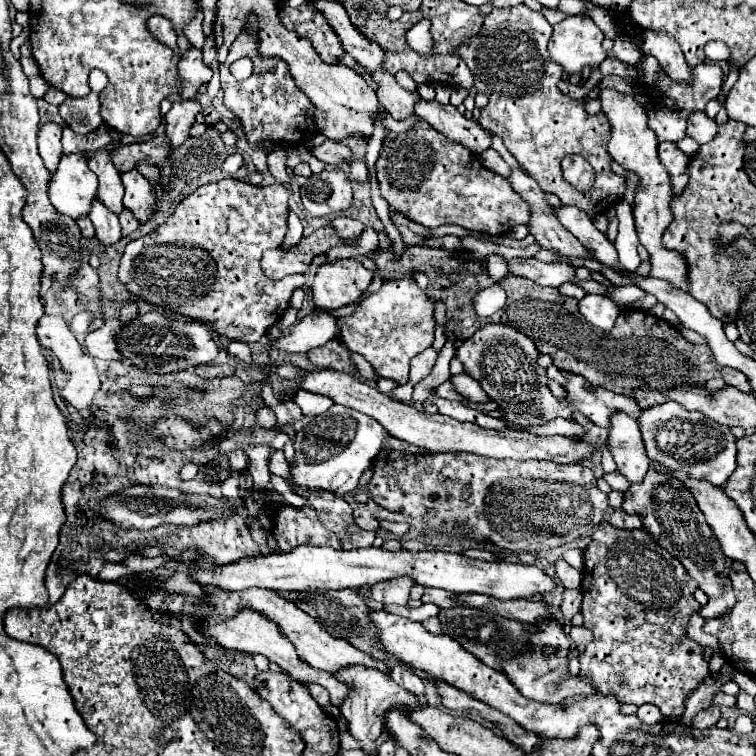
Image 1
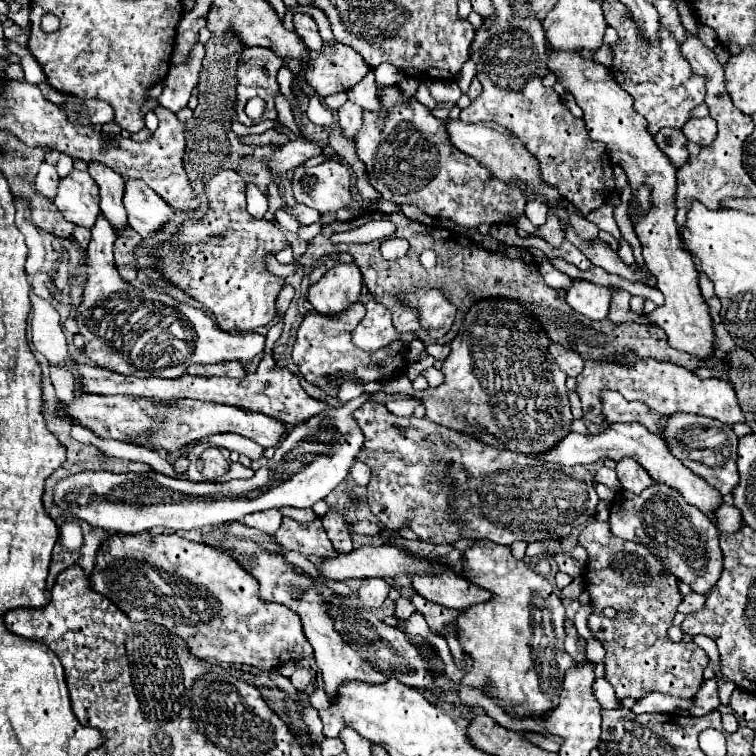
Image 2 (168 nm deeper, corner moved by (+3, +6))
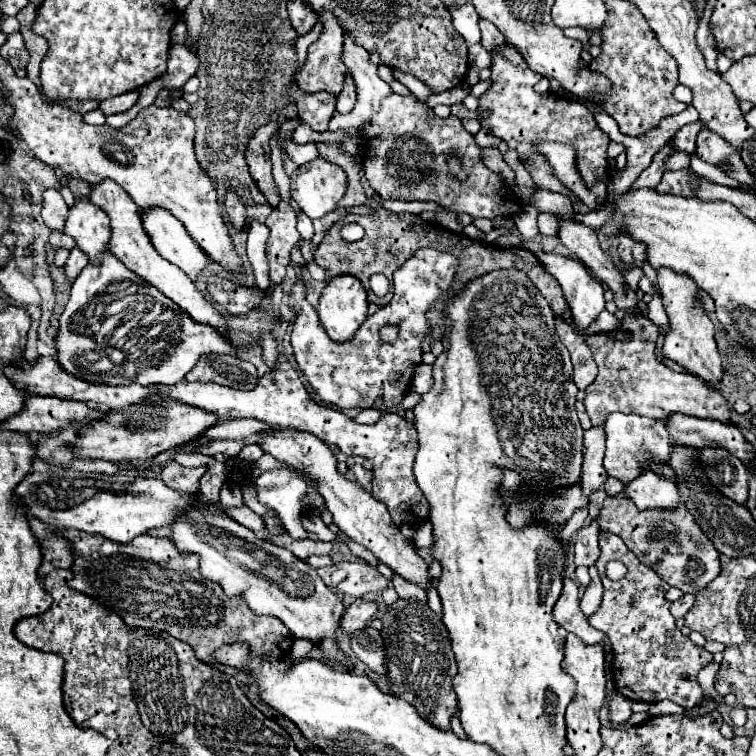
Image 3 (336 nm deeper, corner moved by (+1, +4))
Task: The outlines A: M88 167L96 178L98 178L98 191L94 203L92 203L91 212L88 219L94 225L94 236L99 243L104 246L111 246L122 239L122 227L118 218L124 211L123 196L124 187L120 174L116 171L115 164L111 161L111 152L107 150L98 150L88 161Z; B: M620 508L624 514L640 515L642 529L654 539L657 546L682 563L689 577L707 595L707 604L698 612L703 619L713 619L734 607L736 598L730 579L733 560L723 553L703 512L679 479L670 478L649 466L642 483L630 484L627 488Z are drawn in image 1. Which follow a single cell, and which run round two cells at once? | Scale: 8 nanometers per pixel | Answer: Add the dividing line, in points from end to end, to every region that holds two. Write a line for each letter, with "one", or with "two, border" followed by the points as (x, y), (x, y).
A: two, border (96, 197), (106, 206), (117, 216)
B: one

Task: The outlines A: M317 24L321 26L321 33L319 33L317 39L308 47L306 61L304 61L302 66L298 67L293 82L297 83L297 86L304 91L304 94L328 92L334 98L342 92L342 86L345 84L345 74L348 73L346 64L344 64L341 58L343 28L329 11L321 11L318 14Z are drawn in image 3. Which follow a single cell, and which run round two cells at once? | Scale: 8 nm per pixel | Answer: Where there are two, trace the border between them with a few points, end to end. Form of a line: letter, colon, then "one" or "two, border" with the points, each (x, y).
A: one

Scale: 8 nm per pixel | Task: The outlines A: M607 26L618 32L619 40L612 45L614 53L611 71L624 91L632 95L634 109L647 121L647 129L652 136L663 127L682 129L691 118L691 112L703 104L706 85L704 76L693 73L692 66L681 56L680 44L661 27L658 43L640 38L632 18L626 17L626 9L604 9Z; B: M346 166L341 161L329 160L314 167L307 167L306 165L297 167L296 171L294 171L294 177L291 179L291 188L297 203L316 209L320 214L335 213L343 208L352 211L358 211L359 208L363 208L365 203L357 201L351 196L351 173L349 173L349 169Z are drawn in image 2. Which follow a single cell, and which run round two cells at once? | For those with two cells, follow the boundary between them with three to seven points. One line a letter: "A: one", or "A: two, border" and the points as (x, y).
A: one
B: one

